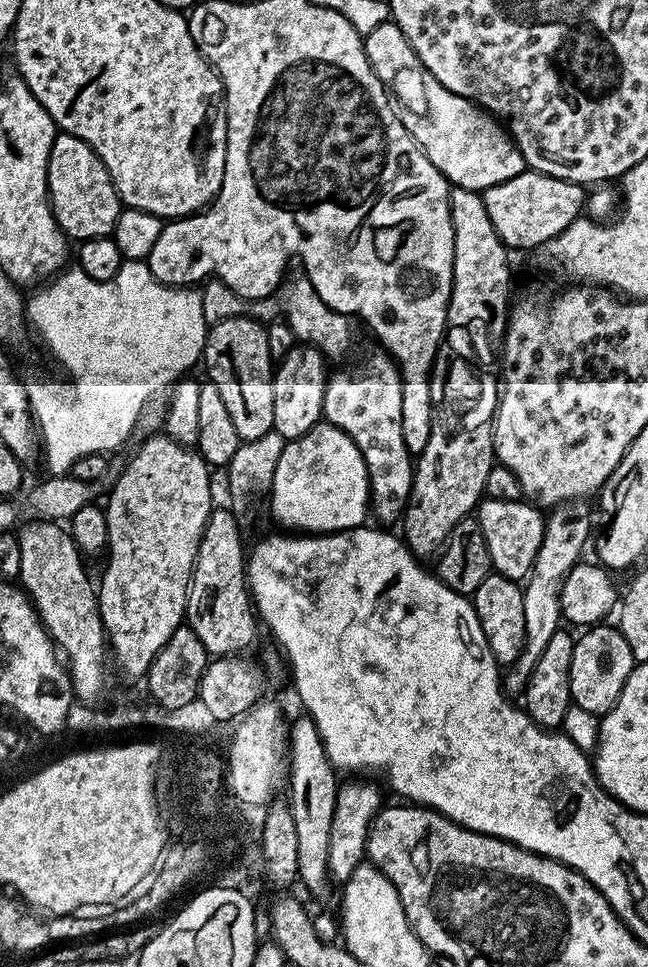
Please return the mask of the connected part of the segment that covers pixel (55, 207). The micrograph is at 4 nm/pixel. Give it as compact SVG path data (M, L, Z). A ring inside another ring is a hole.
M67 134L57 135L55 142L52 143L48 159L48 199L52 205L52 213L56 215L56 221L59 222L64 235L76 242L93 240L99 236L111 237L122 211L120 195L116 192L116 187L112 185L106 166L102 166L94 150L86 146L82 138Z

